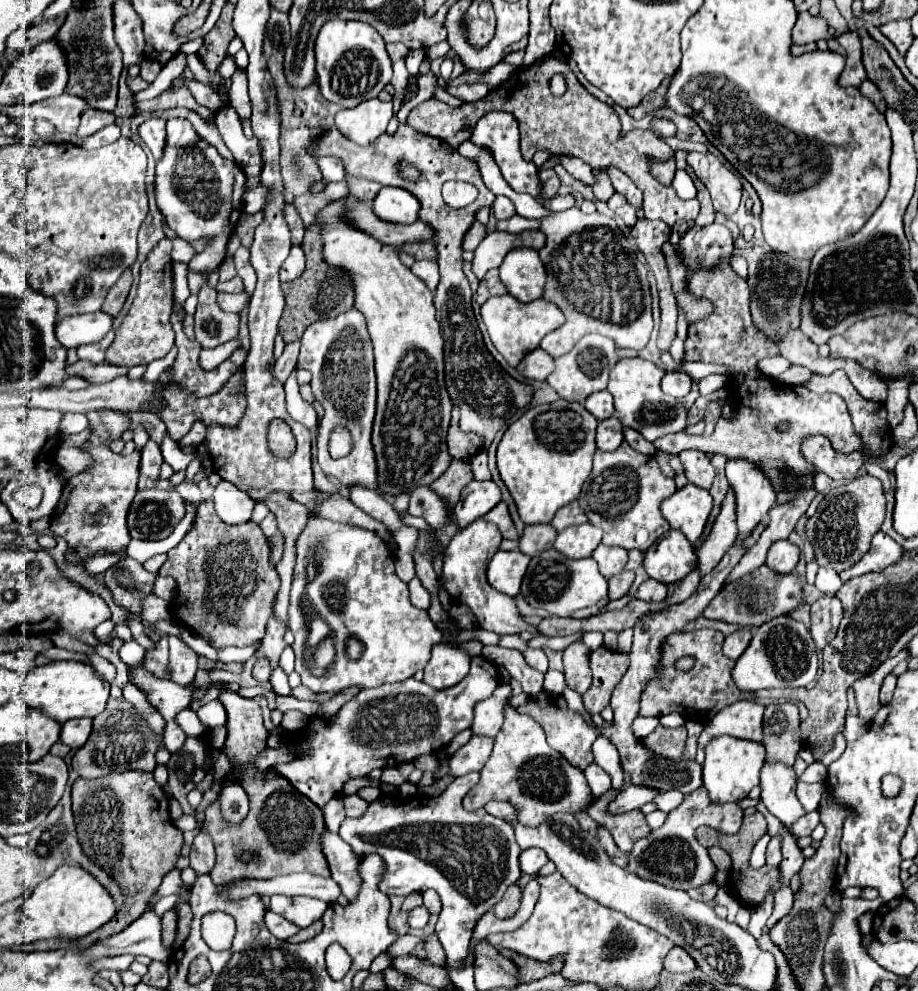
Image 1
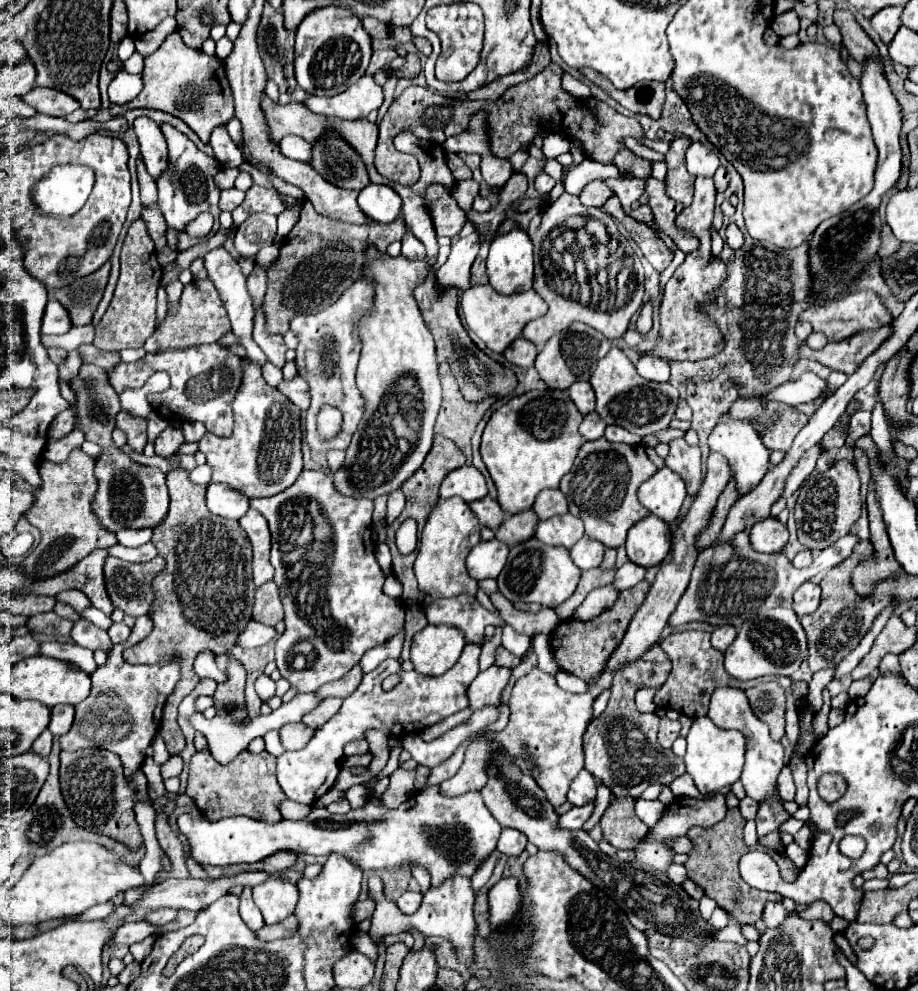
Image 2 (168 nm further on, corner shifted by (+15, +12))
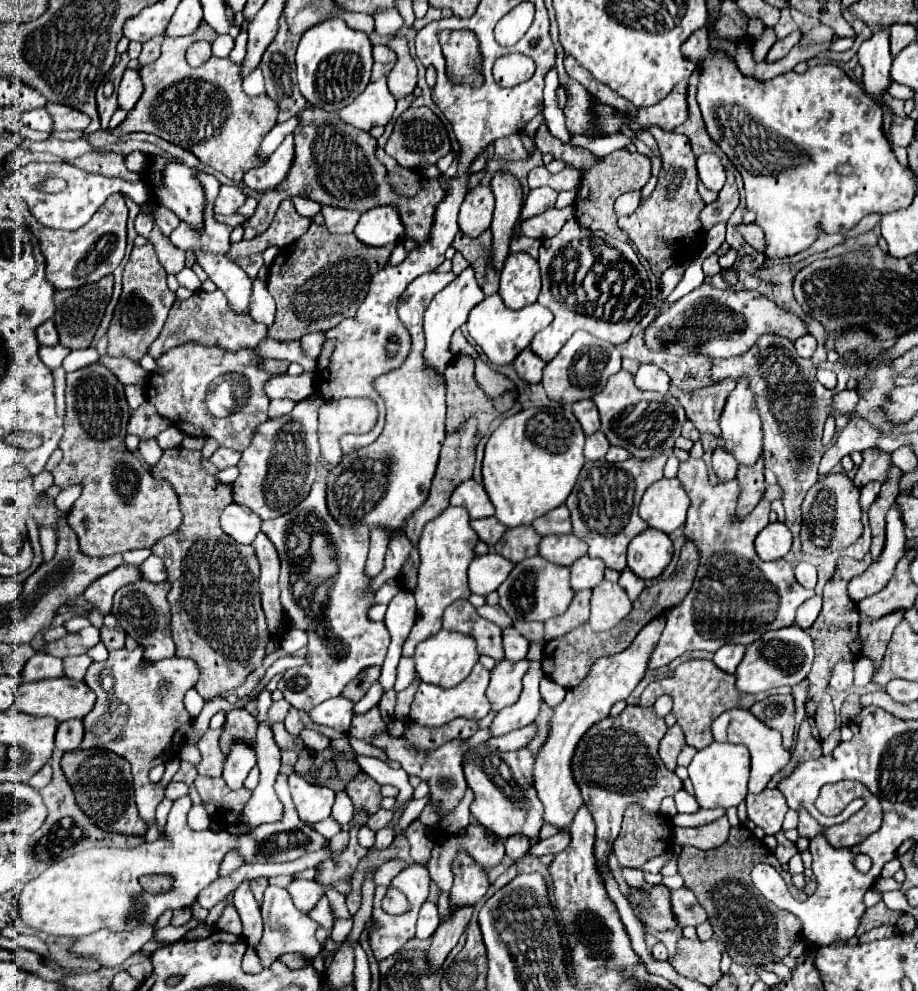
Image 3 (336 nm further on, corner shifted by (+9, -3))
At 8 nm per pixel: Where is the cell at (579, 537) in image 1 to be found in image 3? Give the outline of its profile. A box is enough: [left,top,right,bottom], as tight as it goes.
[538,533,588,567]

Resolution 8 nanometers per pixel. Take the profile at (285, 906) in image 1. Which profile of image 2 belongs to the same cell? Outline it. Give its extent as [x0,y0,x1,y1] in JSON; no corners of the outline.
[254,878,298,924]

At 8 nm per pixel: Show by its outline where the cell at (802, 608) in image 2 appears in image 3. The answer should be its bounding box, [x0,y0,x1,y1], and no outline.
[796,595,822,629]

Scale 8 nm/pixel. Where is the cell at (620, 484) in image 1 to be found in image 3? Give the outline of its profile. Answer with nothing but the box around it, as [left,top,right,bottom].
[566,455,666,571]

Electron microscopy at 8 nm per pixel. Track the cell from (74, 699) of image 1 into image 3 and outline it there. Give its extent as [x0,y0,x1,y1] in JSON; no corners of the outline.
[14,677,96,722]

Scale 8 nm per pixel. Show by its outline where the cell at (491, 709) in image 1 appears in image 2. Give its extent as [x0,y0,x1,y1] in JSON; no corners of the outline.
[468,664,512,710]

